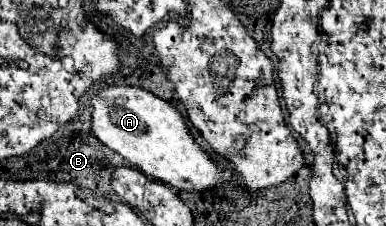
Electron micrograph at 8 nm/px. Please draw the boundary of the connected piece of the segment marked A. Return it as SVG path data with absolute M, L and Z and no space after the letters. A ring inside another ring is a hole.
M110 85L92 99L92 135L108 149L122 155L146 177L158 179L178 191L206 191L218 181L232 177L230 169L220 169L206 151L190 137L186 119L164 99L134 85Z

